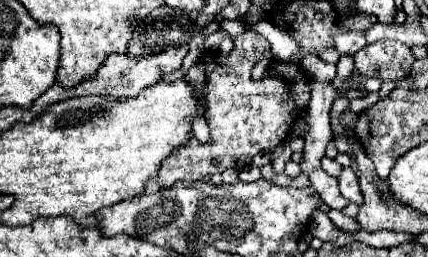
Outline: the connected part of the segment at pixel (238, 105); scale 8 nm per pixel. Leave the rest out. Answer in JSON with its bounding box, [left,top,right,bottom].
[144,32,308,194]

